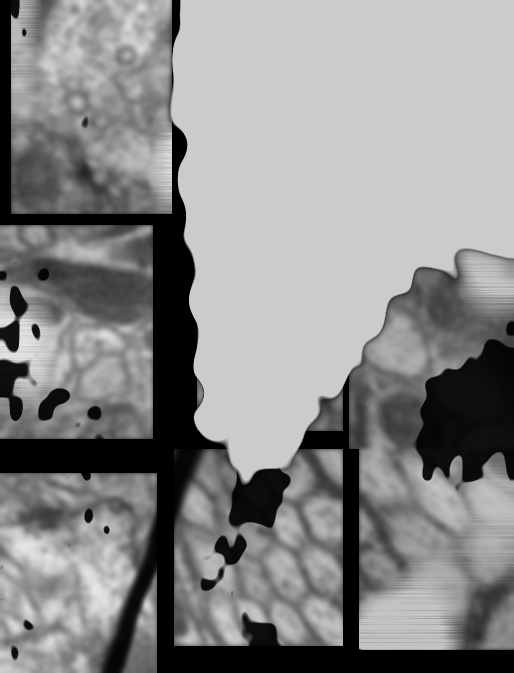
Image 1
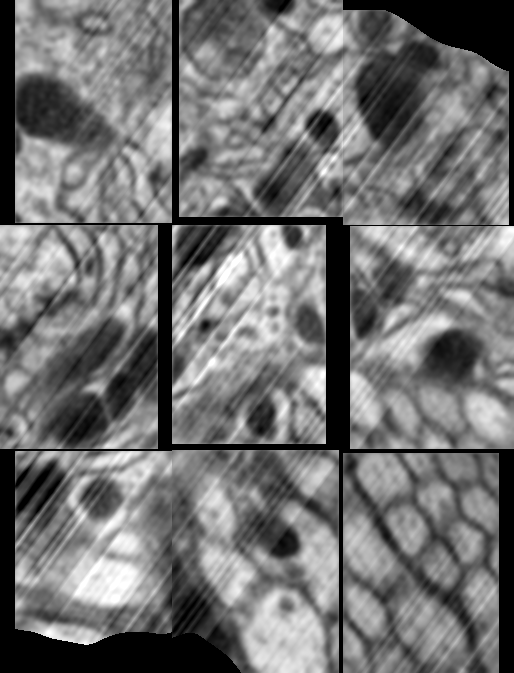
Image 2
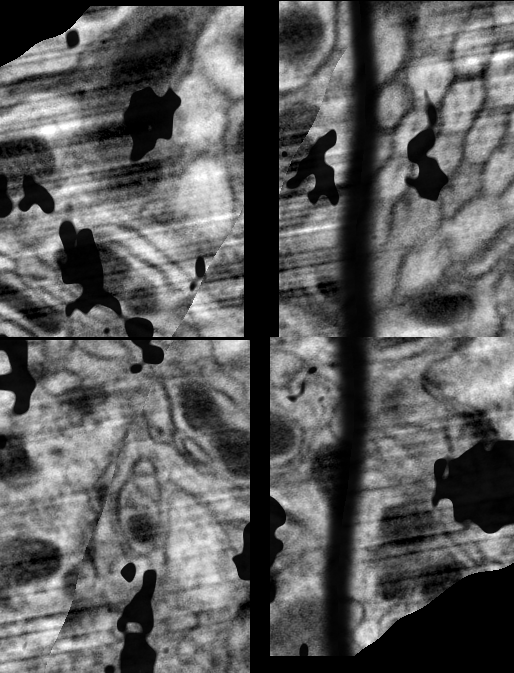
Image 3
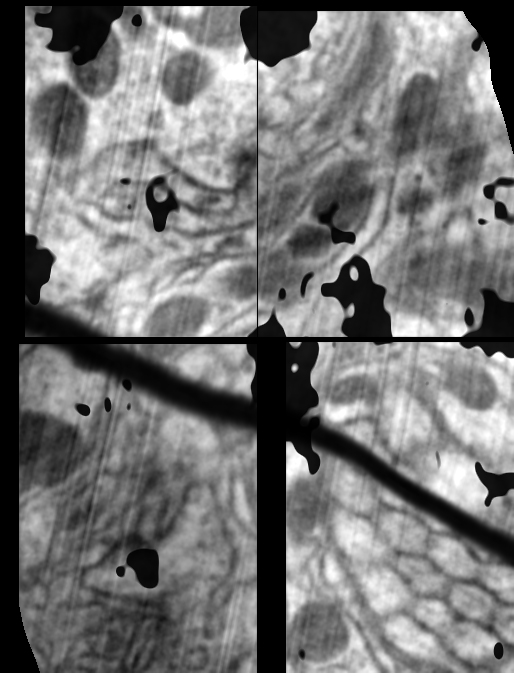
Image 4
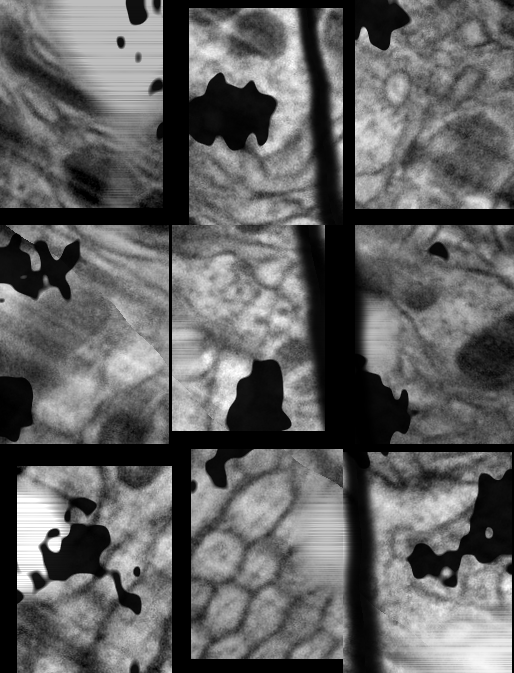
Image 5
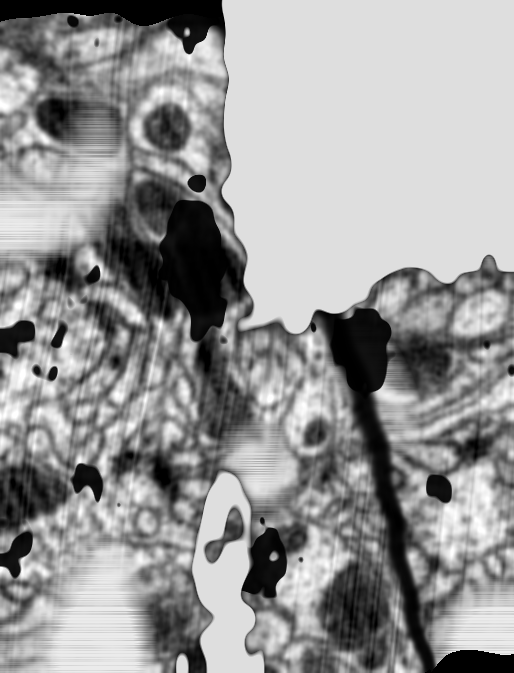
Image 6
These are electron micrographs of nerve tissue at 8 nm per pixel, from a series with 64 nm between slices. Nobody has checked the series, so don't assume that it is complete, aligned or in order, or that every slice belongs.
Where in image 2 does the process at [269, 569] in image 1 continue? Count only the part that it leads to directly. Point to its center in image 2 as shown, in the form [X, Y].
[480, 504]

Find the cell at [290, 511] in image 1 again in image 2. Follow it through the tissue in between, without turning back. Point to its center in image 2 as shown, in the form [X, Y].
[438, 497]

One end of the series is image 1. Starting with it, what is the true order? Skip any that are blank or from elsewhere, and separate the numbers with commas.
1, 3, 5, 4, 2, 6

